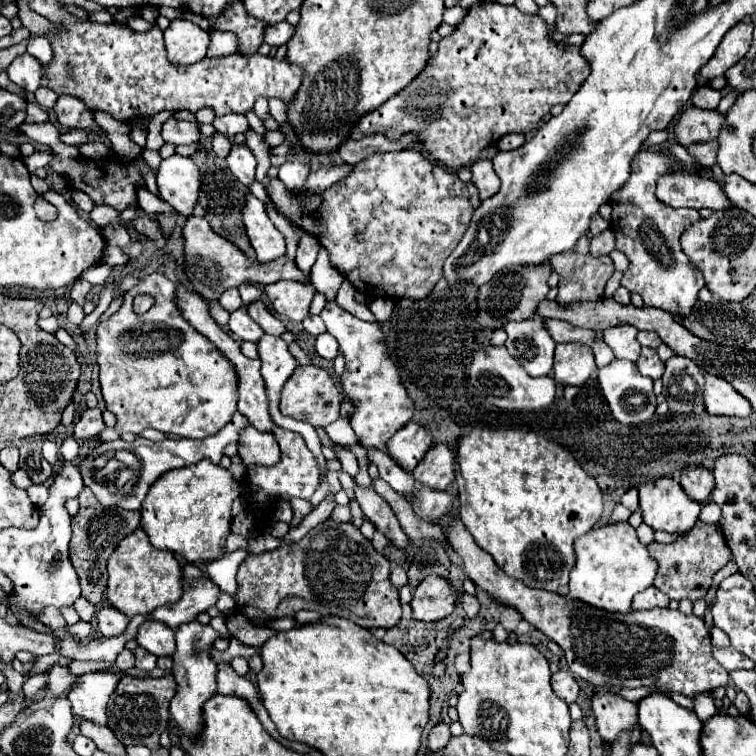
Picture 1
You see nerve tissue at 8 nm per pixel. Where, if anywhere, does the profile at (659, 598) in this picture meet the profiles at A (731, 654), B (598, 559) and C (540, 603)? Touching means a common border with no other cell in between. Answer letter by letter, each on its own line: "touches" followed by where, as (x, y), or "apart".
A: apart
B: touches (637, 593)
C: touches (649, 609)

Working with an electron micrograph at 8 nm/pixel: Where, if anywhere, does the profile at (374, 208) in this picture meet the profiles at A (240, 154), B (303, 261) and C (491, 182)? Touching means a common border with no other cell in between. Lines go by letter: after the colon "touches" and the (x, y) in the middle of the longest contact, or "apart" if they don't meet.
A: touches (255, 159)
B: touches (312, 235)
C: touches (477, 190)

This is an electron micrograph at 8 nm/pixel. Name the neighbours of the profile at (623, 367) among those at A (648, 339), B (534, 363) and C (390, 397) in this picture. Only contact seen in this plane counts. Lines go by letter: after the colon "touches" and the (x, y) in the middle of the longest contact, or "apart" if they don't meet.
A: apart
B: apart
C: apart

